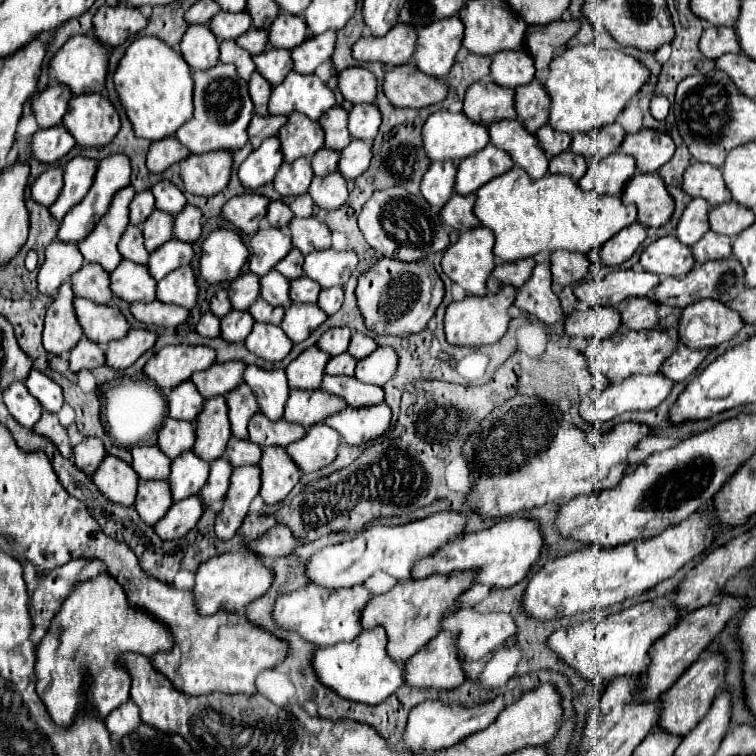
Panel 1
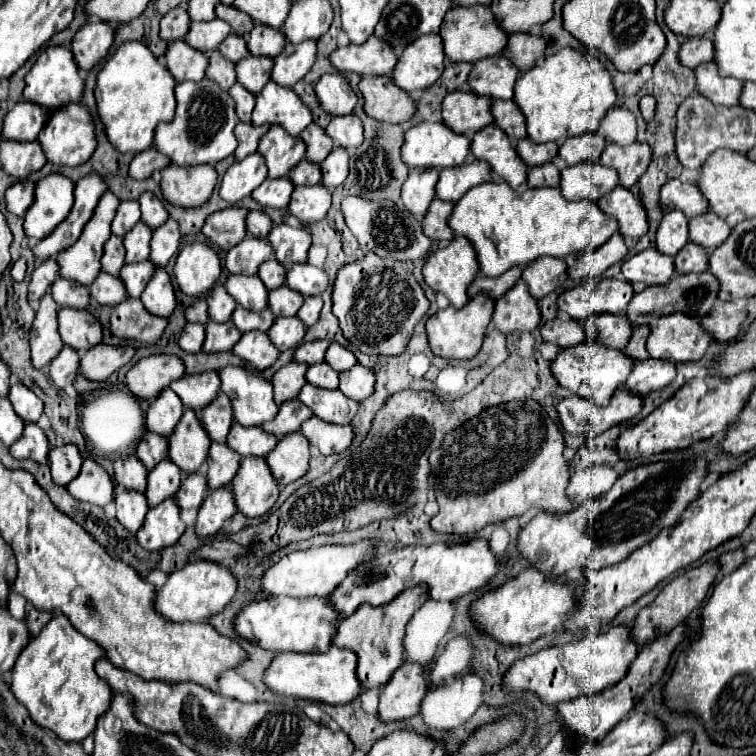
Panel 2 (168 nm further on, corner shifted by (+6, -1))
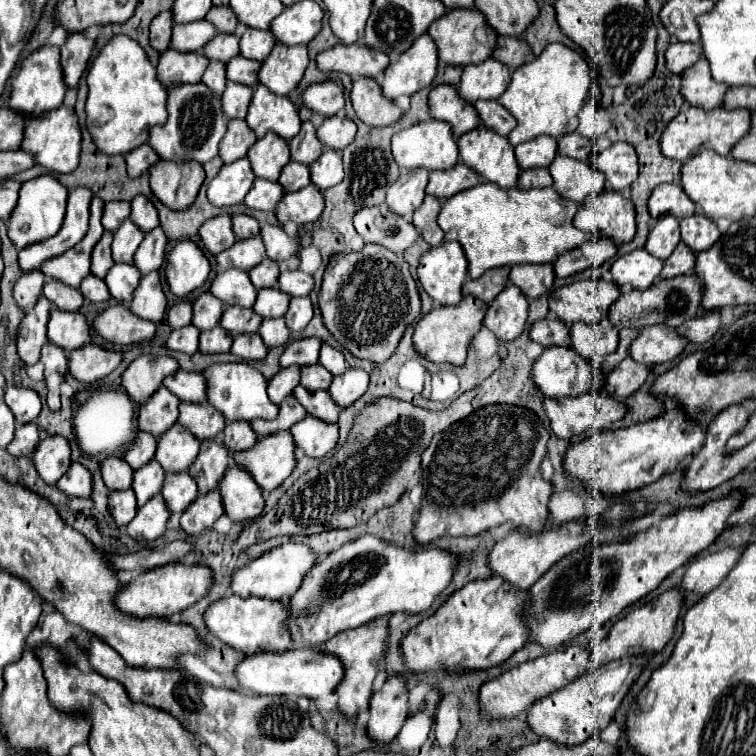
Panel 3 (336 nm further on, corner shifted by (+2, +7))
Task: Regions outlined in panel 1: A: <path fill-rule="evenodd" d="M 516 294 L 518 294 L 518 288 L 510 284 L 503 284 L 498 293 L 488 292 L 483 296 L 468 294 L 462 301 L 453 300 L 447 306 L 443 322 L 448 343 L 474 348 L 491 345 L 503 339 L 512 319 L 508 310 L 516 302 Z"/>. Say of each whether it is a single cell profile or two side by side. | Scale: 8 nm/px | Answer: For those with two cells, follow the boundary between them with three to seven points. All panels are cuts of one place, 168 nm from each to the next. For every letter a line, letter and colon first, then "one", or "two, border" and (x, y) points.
A: one

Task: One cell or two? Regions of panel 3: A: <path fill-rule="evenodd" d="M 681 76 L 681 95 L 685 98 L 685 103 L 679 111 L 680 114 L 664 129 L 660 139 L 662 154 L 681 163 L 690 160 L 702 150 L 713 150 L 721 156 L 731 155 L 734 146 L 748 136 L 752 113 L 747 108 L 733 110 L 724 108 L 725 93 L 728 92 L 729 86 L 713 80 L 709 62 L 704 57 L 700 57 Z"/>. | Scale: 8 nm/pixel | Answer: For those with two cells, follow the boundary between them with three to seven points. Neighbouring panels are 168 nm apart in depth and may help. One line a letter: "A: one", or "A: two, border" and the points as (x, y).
A: two, border (685, 101), (704, 108), (722, 105)

